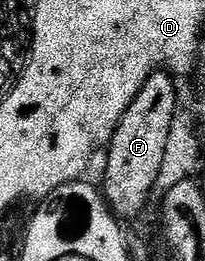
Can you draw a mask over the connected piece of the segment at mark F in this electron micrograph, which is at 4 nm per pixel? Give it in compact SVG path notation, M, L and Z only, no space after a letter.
M156 71L145 79L145 87L137 91L137 99L129 103L117 131L111 136L110 145L106 146L107 169L101 174L101 192L107 198L107 206L112 213L120 219L126 217L139 217L143 213L143 208L147 205L147 200L151 197L151 192L156 192L158 183L158 172L161 169L161 161L165 156L165 145L169 140L170 127L173 125L175 113L181 109L179 99L180 86L175 86L176 78L167 71Z

